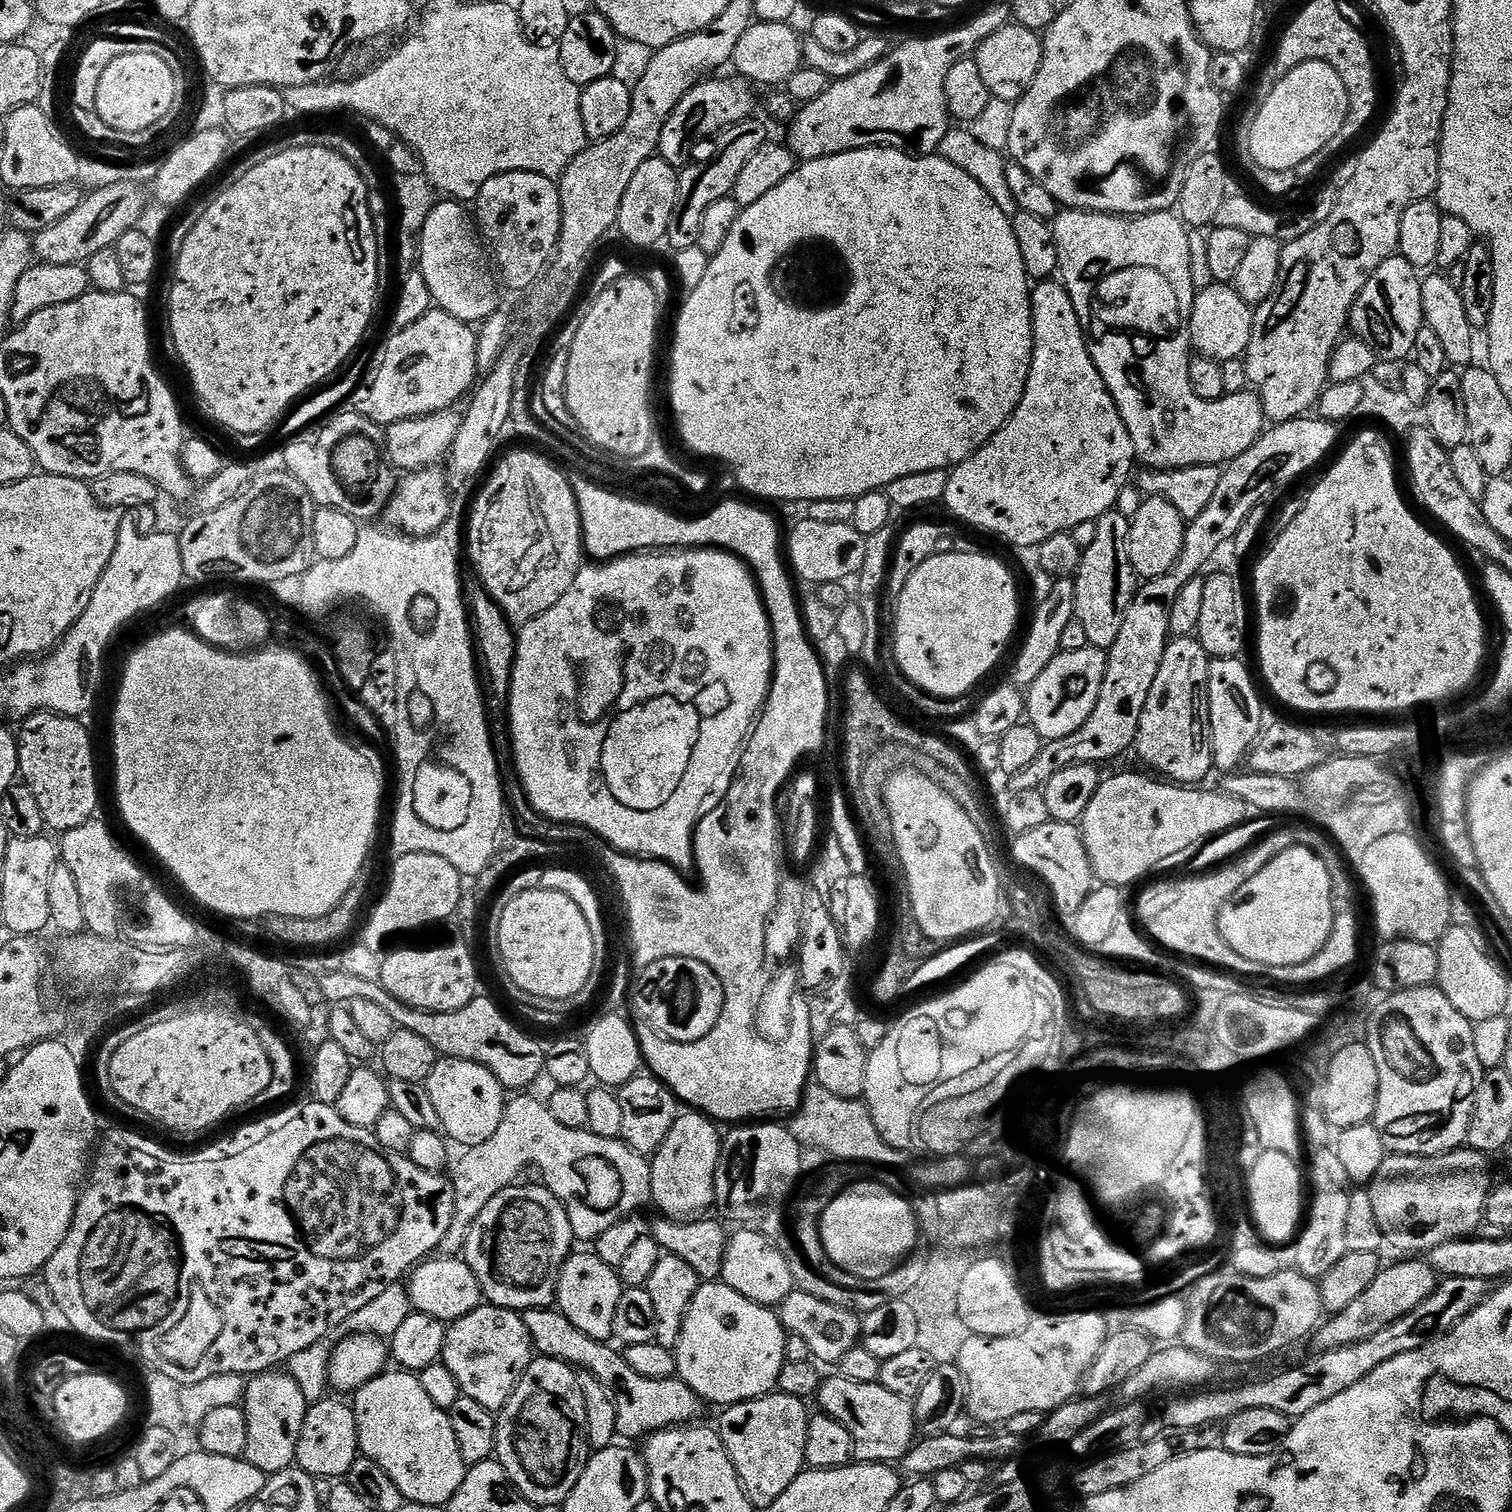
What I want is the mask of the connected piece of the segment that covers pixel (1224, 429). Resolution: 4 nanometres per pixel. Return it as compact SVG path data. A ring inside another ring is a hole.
M1069 208L1061 211L1056 219L1051 221L1051 225L1058 246L1059 279L1074 302L1074 310L1078 314L1080 325L1088 341L1088 353L1092 355L1094 366L1098 374L1102 374L1102 382L1106 382L1109 394L1118 406L1118 414L1122 414L1122 422L1126 422L1126 430L1130 430L1130 442L1134 442L1137 461L1141 465L1144 463L1143 467L1148 470L1189 468L1205 462L1227 462L1238 458L1238 454L1250 450L1250 446L1262 434L1260 399L1254 394L1230 393L1217 400L1203 400L1198 398L1198 394L1194 394L1194 386L1190 386L1190 362L1192 361L1190 314L1198 289L1193 286L1190 278L1189 229L1179 215L1167 211L1151 212L1145 216L1112 216L1109 212L1081 212L1078 208Z

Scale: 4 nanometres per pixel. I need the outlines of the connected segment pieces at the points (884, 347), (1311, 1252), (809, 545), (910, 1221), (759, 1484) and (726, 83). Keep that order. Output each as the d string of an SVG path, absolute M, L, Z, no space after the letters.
M877 146L855 148L842 154L803 161L790 174L790 178L782 178L782 182L778 182L778 186L774 186L770 194L758 198L754 206L741 211L738 222L734 222L726 243L722 245L722 250L718 250L718 254L709 259L702 283L691 288L687 295L684 305L680 308L680 317L676 320L676 341L672 344L672 412L676 415L680 436L698 455L725 460L732 467L737 482L750 495L761 496L764 500L856 500L867 492L887 490L890 482L898 482L898 478L906 478L906 474L926 474L926 470L939 468L951 470L966 458L973 456L1008 421L1010 414L1014 414L1018 402L1022 402L1028 375L1032 369L1032 288L1026 274L1026 266L1022 266L1022 250L1018 250L1018 238L1014 238L1011 219L998 210L990 194L966 170L952 165L937 154L913 156L900 151L899 148Z
M1324 1152L1313 1158L1312 1184L1316 1187L1316 1197L1312 1200L1312 1213L1309 1216L1307 1213L1306 1223L1295 1241L1294 1268L1303 1276L1319 1278L1327 1274L1330 1266L1338 1266L1349 1251L1346 1246L1346 1210L1350 1206L1350 1181L1336 1154Z
M801 518L786 536L786 556L790 568L812 586L822 582L847 581L848 576L855 577L862 566L862 558L866 558L866 537L858 534L851 524L830 526L826 522L814 522Z
M856 1182L851 1186L844 1189L839 1196L833 1198L830 1201L829 1205L826 1206L825 1212L821 1215L820 1218L820 1232L822 1246L825 1247L826 1254L841 1268L842 1271L848 1271L852 1275L856 1275L862 1282L875 1282L876 1280L882 1278L889 1271L895 1268L898 1264L901 1263L917 1247L918 1241L916 1241L916 1216L912 1213L912 1208L899 1196L891 1187L885 1186L879 1182Z
M777 1390L744 1404L729 1404L721 1411L724 1413L720 1416L718 1431L753 1509L769 1508L805 1471L808 1406L797 1396Z
M708 78L703 82L694 85L691 90L686 93L678 102L678 106L674 106L674 110L670 114L670 118L666 118L666 126L662 126L662 138L660 139L659 156L666 162L670 162L677 170L683 169L689 163L688 155L692 152L696 140L704 140L715 137L717 134L729 128L732 124L737 124L743 120L749 119L753 115L752 112L756 108L756 96L753 85L748 82L736 80L712 80L716 78Z

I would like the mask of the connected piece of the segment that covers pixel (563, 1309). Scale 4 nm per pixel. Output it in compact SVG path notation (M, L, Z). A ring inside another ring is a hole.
M573 1251L560 1271L560 1281L556 1287L556 1304L559 1312L564 1315L582 1334L601 1342L608 1342L614 1336L614 1314L618 1311L618 1298L624 1293L624 1285L620 1282L620 1274L617 1269L611 1268L602 1258L598 1258L595 1251Z

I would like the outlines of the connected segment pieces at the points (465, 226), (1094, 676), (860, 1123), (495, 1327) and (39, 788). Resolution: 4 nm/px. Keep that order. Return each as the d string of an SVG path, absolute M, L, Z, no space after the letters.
M450 198L437 201L420 231L418 270L426 279L433 303L459 321L480 324L498 309L495 275L490 274L479 229L463 203Z
M1089 646L1082 650L1060 651L1033 684L1027 685L1026 720L1038 730L1041 741L1073 736L1086 718L1090 718L1094 702L1098 702L1098 690L1102 690L1107 661L1108 654L1103 648Z
M812 1086L805 1091L800 1107L791 1120L790 1131L801 1146L805 1149L817 1148L832 1156L828 1158L833 1161L863 1162L868 1166L882 1164L878 1166L887 1166L892 1170L904 1168L908 1164L905 1149L884 1141L882 1134L878 1134L878 1126L874 1126L872 1115L860 1100L838 1098L838 1094L830 1094L830 1090Z
M481 1306L463 1316L461 1320L451 1321L444 1343L442 1363L450 1370L450 1374L454 1374L463 1395L474 1398L478 1406L486 1406L486 1410L496 1414L499 1413L499 1408L508 1408L508 1400L516 1389L516 1384L524 1377L524 1372L533 1359L532 1339L524 1325L523 1315L510 1308Z
M39 711L27 717L19 728L19 779L38 801L45 825L53 833L63 834L93 819L100 804L100 784L96 781L96 752L92 749L92 736L84 722L56 712Z

